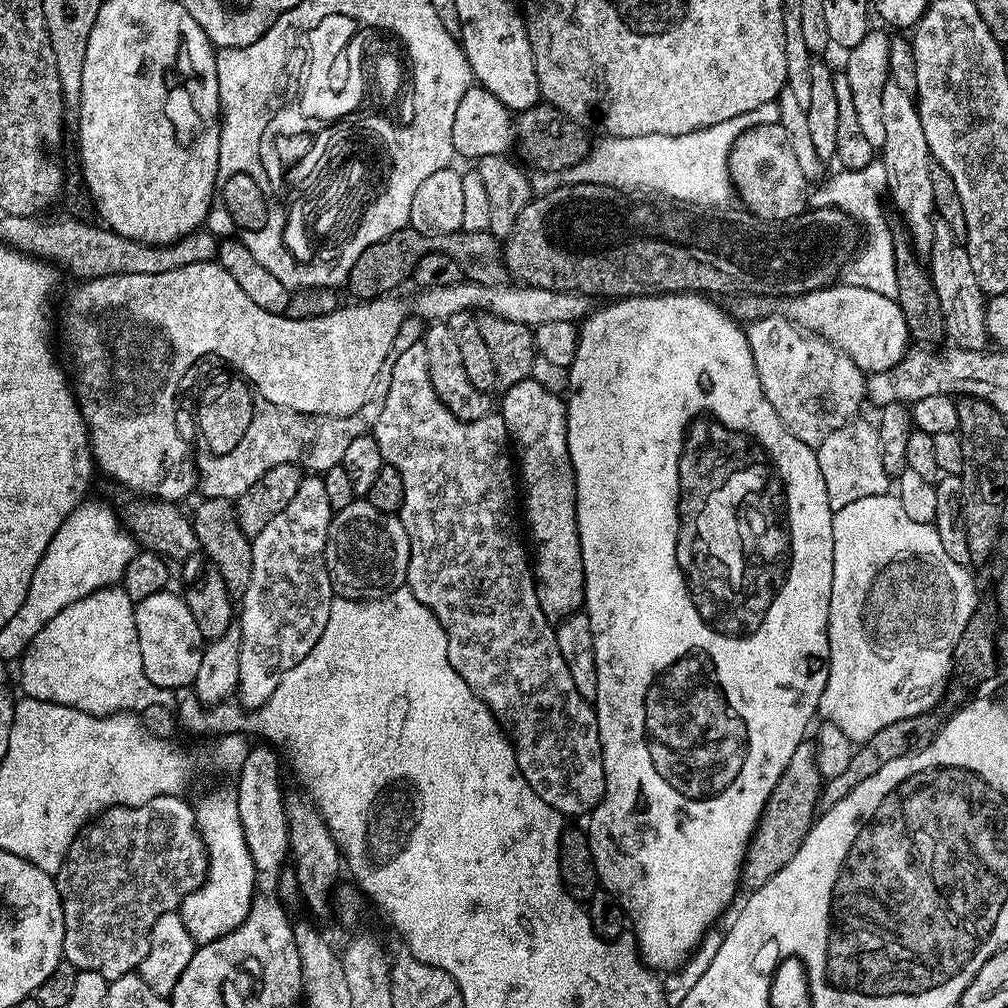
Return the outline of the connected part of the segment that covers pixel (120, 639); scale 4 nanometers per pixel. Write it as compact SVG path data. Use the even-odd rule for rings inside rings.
M120 586L99 588L86 598L66 606L66 610L54 614L54 618L42 626L34 642L30 642L30 655L19 657L21 686L28 688L32 684L33 701L65 704L91 716L115 716L117 712L136 714L151 704L165 703L165 693L156 688L150 678L146 678L146 670L142 666L135 612L136 604Z

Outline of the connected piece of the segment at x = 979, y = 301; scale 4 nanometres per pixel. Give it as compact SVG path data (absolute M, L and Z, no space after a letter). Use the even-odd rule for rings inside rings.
M937 219L933 226L933 246L926 267L941 306L947 339L952 339L951 343L957 348L983 352L990 344L984 313L986 294L978 286L978 278L974 278L974 266L970 266L967 247L956 248L956 244L958 238L952 233L950 226L946 226L944 220Z

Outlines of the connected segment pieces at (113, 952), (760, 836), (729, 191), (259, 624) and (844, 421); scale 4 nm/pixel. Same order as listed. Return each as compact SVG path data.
M183 795L163 796L162 798L150 798L150 802L142 802L142 806L106 808L73 841L60 871L55 873L54 879L56 889L60 892L60 901L64 911L64 960L79 971L97 972L106 977L109 982L118 979L119 976L125 976L127 972L136 972L142 958L146 958L146 950L150 950L148 935L150 930L154 930L154 922L158 922L158 918L162 918L162 914L177 911L182 901L191 892L203 886L204 881L208 879L208 851L196 825L196 809L191 803L188 805L184 799Z
M811 743L799 744L794 750L794 758L790 758L790 766L778 778L778 786L770 794L764 804L764 812L756 823L756 833L748 843L748 853L744 855L744 865L740 868L741 885L748 890L762 887L802 846L806 834L812 828L818 815L822 777L816 761L816 750Z
M773 102L758 106L758 110L730 118L726 122L711 124L709 128L699 128L686 134L642 134L634 138L625 136L608 136L591 145L588 156L582 162L570 166L562 174L566 184L608 184L612 188L629 190L647 190L653 194L668 197L669 200L681 200L687 204L705 204L707 208L718 208L733 199L734 189L728 173L728 155L734 142L747 128L757 124L775 124L780 118L780 105Z
M308 474L286 510L274 514L262 534L251 537L250 586L238 600L238 700L246 709L263 709L278 690L278 682L314 650L322 630L326 630L334 593L324 551L333 515L323 479Z
M773 314L760 320L751 321L747 325L750 354L754 354L754 366L758 370L758 378L762 382L762 390L774 406L778 418L802 442L819 446L834 430L846 426L857 419L860 403L866 400L866 376L860 367L845 352L839 352L832 343L813 332L805 332L785 316Z

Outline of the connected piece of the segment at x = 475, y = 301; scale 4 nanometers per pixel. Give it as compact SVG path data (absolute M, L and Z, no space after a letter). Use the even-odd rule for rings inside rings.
M464 280L454 286L434 286L421 291L416 300L416 308L421 312L419 315L432 316L428 318L439 318L446 322L454 314L462 312L477 312L498 318L506 318L512 322L535 326L546 322L576 322L588 315L590 311L589 297L580 292L555 292L554 290L542 290L541 288L530 288L519 282L505 282L502 284L475 284L473 280Z

